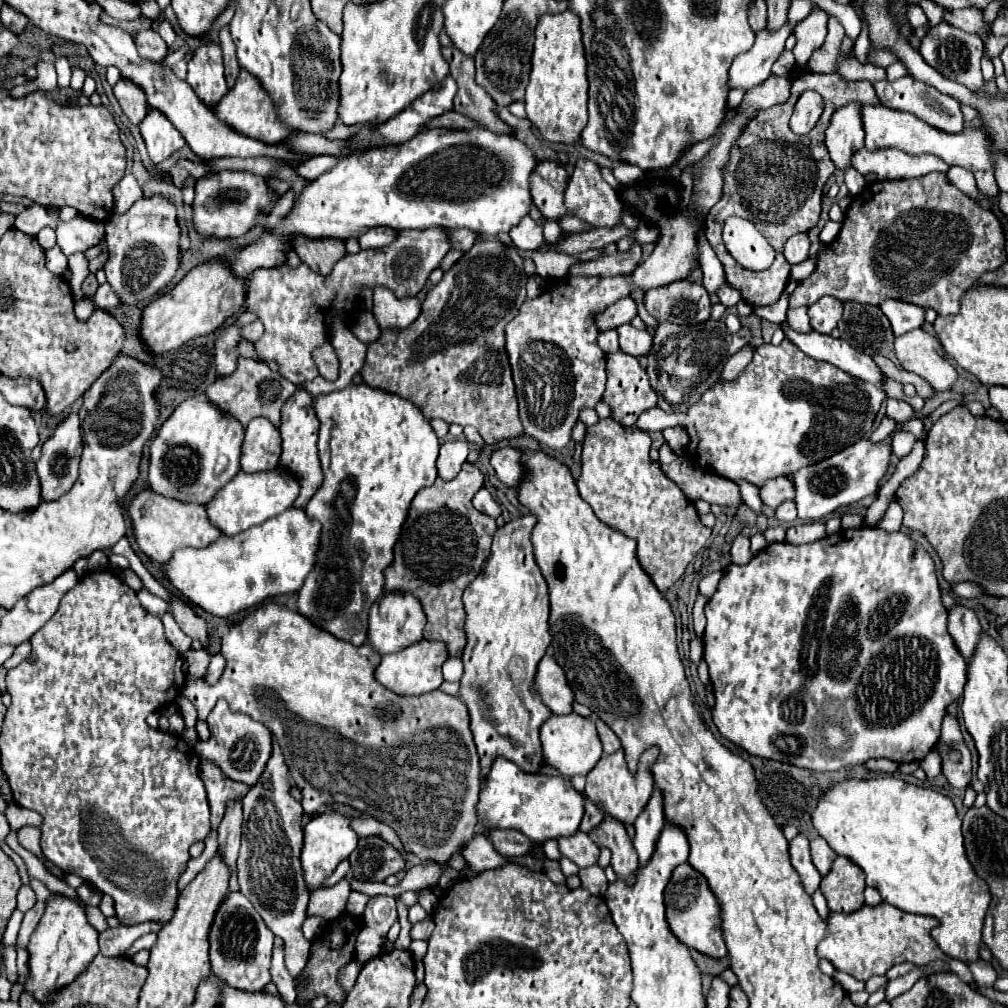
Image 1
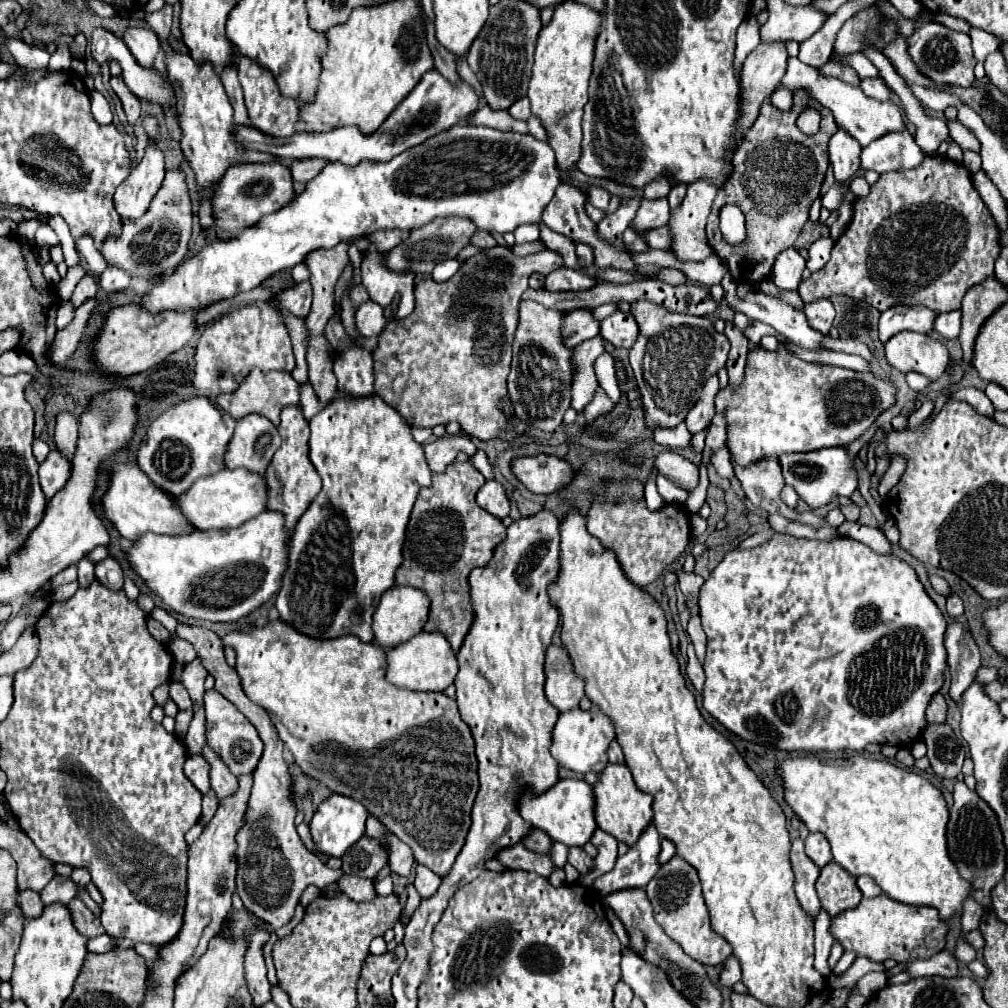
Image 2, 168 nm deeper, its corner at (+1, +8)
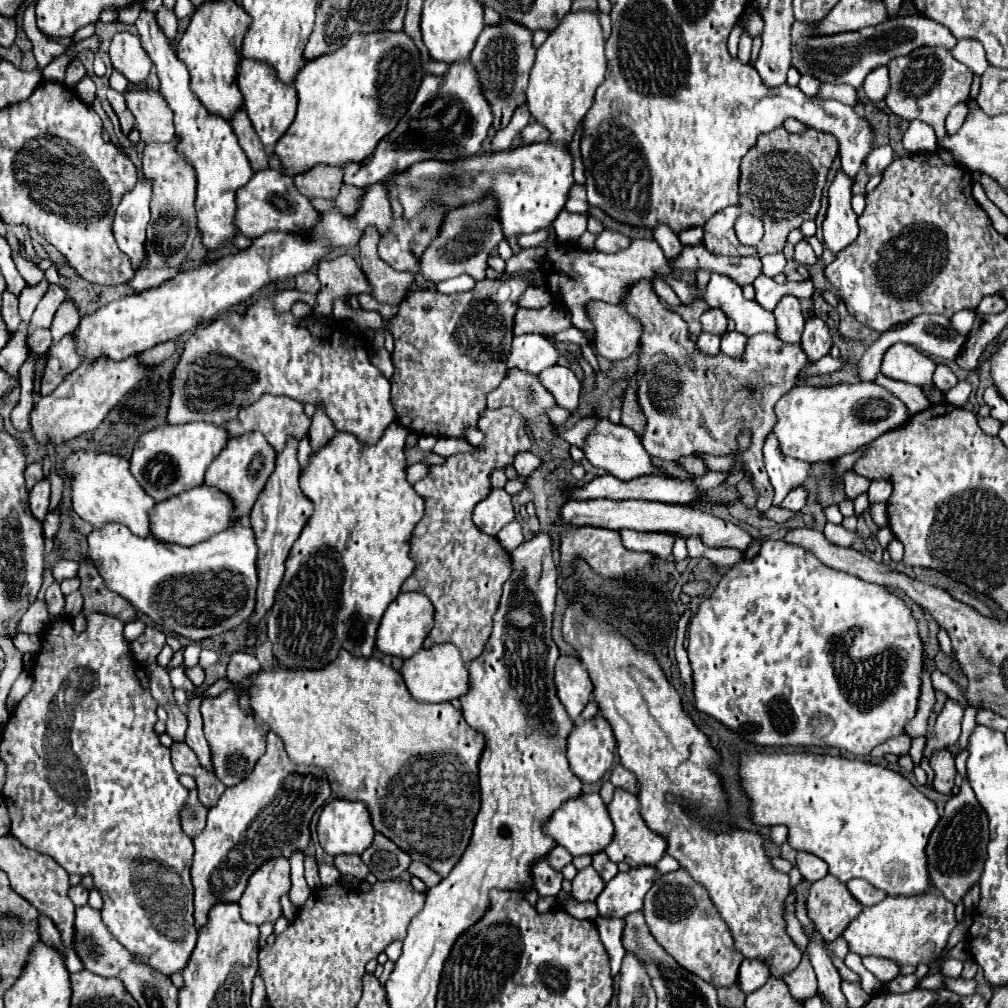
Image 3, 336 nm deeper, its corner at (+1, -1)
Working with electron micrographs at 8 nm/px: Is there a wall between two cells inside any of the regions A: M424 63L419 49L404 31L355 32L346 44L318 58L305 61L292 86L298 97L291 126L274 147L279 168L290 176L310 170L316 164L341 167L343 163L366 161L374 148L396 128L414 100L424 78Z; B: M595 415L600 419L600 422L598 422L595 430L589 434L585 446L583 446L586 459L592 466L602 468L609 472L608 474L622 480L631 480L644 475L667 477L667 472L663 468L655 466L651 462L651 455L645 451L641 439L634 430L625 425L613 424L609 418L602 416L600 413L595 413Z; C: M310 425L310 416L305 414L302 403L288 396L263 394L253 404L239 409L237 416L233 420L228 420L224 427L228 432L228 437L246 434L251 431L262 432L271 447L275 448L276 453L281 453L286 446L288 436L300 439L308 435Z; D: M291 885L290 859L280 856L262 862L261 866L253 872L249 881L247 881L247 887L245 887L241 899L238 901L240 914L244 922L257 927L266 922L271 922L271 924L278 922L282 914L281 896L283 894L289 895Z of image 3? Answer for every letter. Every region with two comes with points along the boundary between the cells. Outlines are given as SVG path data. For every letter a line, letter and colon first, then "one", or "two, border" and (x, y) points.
A: one
B: one
C: one
D: one

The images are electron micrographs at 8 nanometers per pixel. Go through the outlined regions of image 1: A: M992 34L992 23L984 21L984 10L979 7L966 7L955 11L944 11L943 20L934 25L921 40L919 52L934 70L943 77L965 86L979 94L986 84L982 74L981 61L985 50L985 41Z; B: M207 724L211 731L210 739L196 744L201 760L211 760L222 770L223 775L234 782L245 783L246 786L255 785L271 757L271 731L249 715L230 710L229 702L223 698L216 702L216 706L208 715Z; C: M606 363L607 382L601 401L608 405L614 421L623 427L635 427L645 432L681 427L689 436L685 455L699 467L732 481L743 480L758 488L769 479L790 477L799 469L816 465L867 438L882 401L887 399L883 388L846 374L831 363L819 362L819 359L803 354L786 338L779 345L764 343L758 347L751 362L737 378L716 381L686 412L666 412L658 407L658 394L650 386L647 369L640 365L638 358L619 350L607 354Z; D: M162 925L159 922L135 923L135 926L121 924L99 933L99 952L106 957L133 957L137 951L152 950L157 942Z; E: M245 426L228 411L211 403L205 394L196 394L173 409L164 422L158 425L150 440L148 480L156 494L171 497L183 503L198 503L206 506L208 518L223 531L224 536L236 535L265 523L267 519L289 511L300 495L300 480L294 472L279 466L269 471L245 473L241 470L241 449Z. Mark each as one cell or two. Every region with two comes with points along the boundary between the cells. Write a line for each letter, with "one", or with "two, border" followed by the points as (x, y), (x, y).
A: two, border (942, 20), (976, 34), (984, 42)
B: one
C: two, border (657, 406), (643, 411), (637, 417), (634, 426)
D: two, border (156, 933), (148, 932), (140, 936), (126, 951), (127, 955)
E: two, border (241, 470), (226, 482), (206, 505)

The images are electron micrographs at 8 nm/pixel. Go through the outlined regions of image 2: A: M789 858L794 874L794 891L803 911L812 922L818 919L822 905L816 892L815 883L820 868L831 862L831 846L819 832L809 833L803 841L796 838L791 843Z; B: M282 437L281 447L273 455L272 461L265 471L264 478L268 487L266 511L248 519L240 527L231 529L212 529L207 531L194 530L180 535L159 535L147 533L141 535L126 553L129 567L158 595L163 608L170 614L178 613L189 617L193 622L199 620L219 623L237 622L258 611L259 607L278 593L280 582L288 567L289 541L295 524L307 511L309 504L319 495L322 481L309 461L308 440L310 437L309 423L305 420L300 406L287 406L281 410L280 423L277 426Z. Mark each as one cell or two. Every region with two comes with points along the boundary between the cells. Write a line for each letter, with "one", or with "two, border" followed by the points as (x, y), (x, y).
A: two, border (804, 841), (804, 853), (820, 867)
B: two, border (266, 510), (275, 510), (283, 516), (284, 531), (287, 538)

